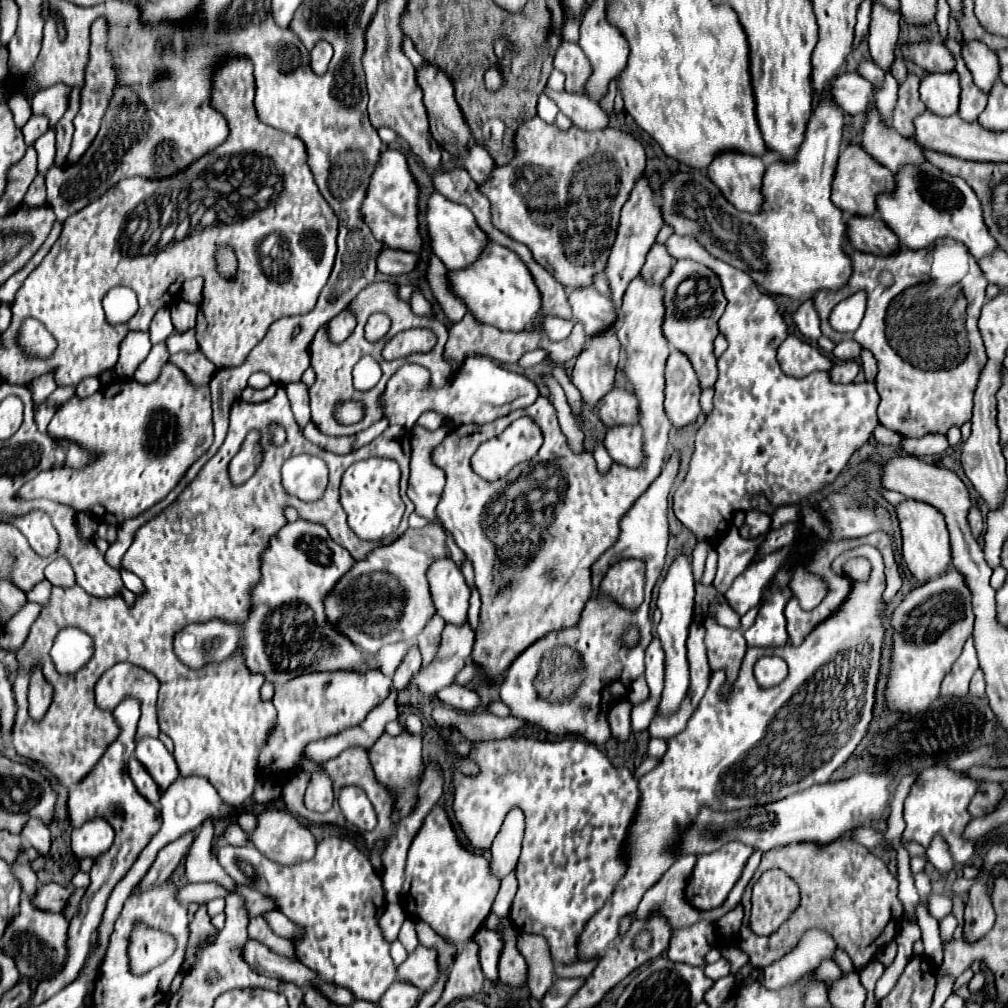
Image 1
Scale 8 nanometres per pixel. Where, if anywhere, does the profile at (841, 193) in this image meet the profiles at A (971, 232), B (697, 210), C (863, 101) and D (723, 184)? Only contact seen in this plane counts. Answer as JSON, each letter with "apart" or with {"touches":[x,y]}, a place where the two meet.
{"A":{"touches":[885,193]},"B":{"touches":[831,187]},"C":"apart","D":"apart"}

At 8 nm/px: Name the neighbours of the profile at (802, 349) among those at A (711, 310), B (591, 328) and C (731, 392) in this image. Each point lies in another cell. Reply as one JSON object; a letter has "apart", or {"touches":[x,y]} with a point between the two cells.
{"A":"apart","B":"apart","C":{"touches":[782,369]}}

